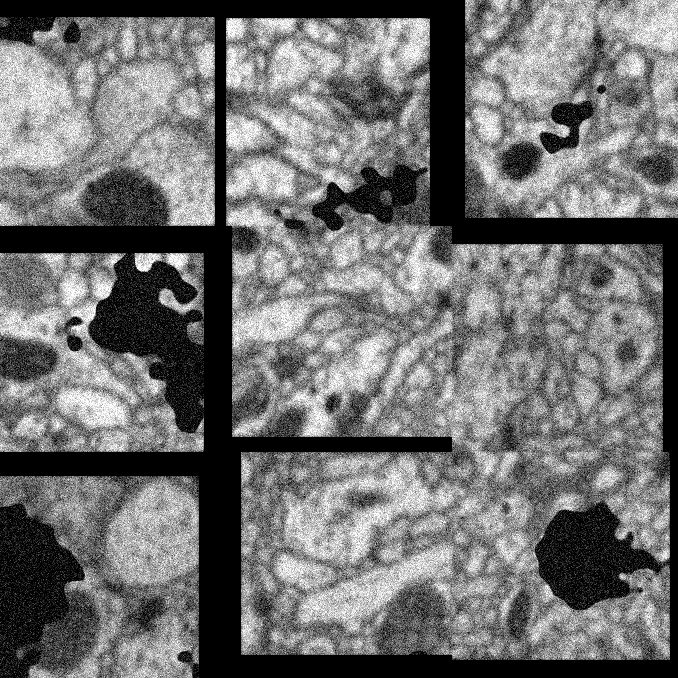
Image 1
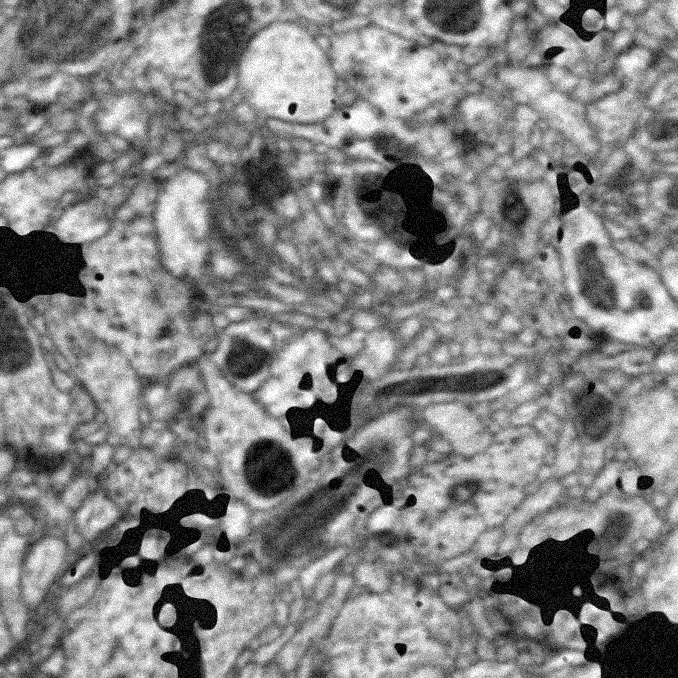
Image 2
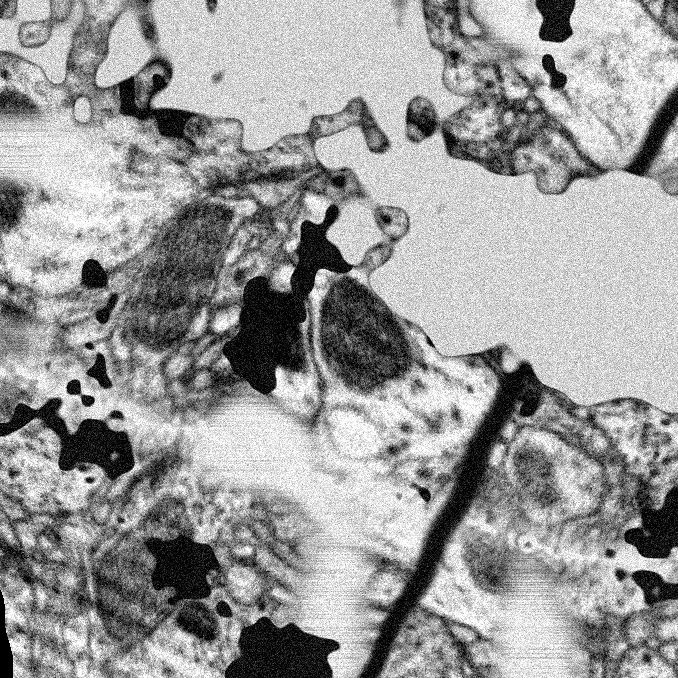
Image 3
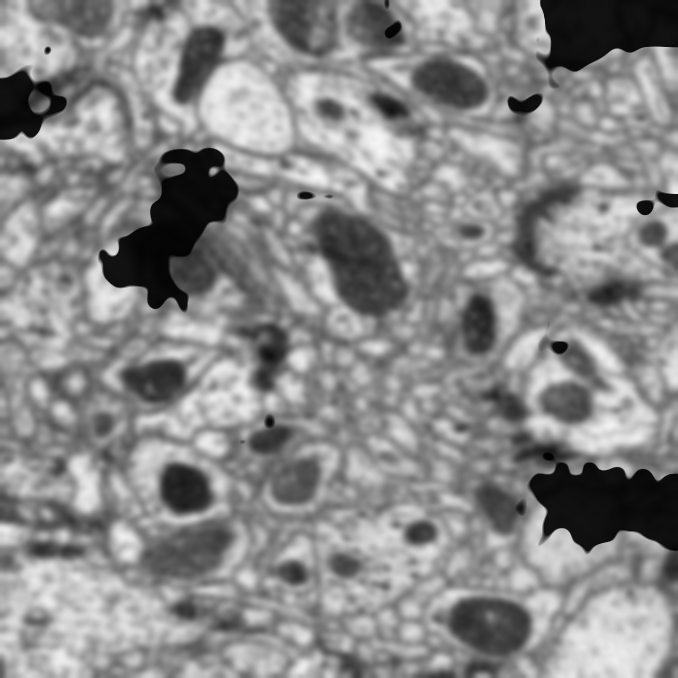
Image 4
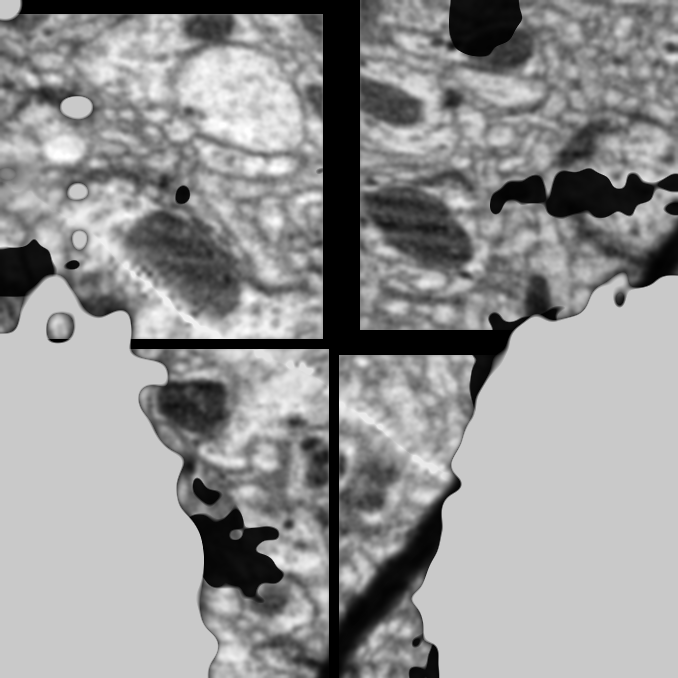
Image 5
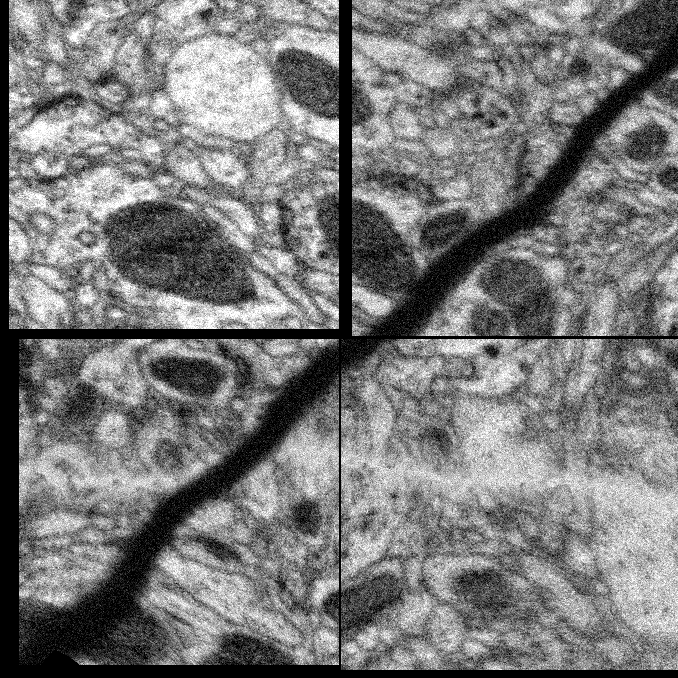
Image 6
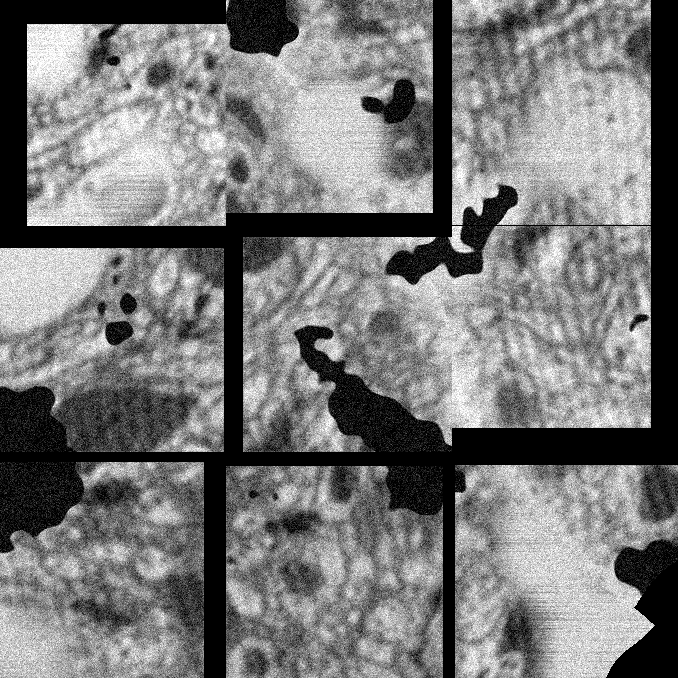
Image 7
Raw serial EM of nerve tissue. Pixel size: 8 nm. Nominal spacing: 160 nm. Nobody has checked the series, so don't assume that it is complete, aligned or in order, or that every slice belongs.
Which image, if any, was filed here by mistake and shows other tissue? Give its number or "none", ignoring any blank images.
3

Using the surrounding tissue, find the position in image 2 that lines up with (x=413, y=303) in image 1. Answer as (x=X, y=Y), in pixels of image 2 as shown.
(x=522, y=22)

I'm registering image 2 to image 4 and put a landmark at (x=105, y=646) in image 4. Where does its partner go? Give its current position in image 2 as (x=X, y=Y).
(x=238, y=642)

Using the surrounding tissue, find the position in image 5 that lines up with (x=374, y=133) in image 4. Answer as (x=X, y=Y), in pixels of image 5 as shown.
(x=430, y=114)

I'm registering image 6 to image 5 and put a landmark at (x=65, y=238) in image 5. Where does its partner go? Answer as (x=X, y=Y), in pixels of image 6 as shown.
(x=43, y=214)

